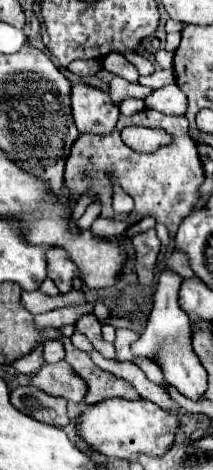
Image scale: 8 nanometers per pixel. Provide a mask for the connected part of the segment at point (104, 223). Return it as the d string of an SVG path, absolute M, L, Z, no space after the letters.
M99 217L99 219L93 223L91 231L93 231L95 235L99 235L99 237L113 239L113 237L123 235L131 225L133 225L133 221L115 221L115 219L103 219L103 217Z

